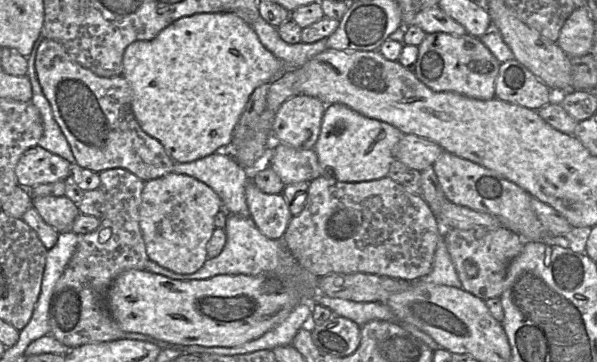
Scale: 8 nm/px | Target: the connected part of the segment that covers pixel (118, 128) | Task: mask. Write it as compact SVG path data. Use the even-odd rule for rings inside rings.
M49 38L38 46L35 70L43 94L51 105L53 118L69 143L76 169L86 168L100 173L107 169L123 168L144 182L173 171L175 162L163 145L141 129L132 111L132 89L124 76L100 77L94 74L74 61L60 43Z

